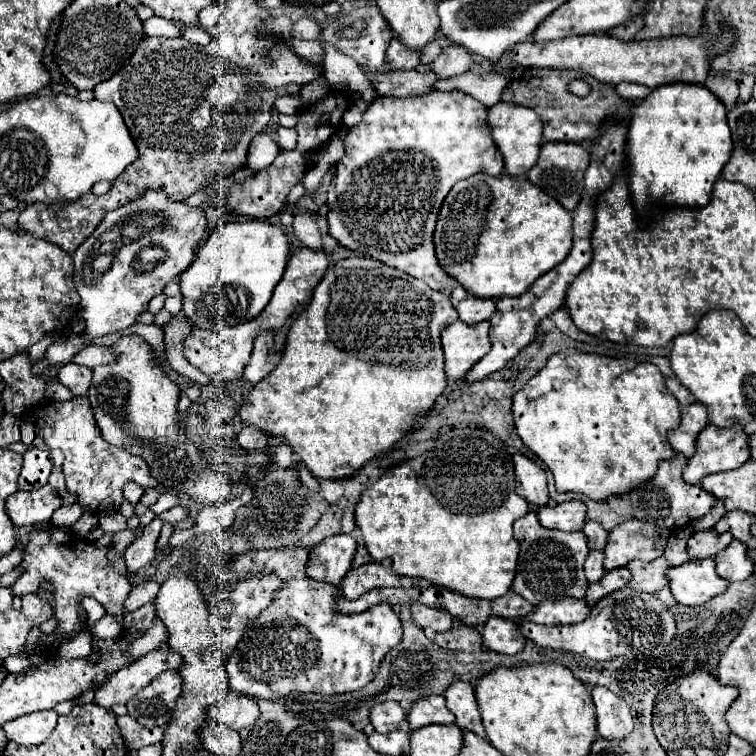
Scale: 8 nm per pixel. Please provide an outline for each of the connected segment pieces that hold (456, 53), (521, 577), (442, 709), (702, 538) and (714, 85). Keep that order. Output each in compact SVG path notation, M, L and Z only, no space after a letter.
M451 45L441 55L431 63L431 71L439 75L439 79L451 79L455 75L461 75L473 67L475 59L473 55L461 47L461 45Z
M531 509L527 515L517 519L513 531L515 539L521 543L519 567L513 581L513 591L517 595L525 597L533 605L537 605L541 599L563 599L563 597L585 599L589 583L583 573L583 563L585 557L589 555L589 547L587 537L581 531L563 533L545 529L543 525L539 525L537 509Z
M429 695L429 697L413 703L413 709L407 715L407 721L409 721L411 729L421 729L421 727L433 725L433 723L453 725L455 715L451 715L451 711L447 711L443 695Z
M697 531L689 537L687 551L691 559L707 559L715 557L733 541L731 533L717 533L717 531Z
M711 73L705 81L705 87L727 107L731 109L737 99L739 99L739 87L737 83L729 77L729 75L723 75L723 73Z

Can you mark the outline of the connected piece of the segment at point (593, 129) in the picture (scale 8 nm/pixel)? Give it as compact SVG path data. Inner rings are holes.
M527 69L517 81L513 79L501 95L503 101L513 101L525 107L531 107L531 101L535 105L537 115L543 119L543 139L545 141L591 141L599 137L599 123L603 119L611 119L611 115L627 115L631 107L635 105L633 99L623 99L617 95L615 87L609 83L601 83L593 79L591 75L585 75L583 71L557 71L557 69ZM573 79L585 79L591 85L591 91L587 97L575 97L567 91L569 81Z

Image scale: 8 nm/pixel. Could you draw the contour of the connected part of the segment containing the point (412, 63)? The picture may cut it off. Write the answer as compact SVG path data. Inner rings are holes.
M393 39L389 49L387 49L387 57L385 57L389 69L415 69L421 63L421 51L407 51L407 47L403 47L403 43L399 43L399 39Z

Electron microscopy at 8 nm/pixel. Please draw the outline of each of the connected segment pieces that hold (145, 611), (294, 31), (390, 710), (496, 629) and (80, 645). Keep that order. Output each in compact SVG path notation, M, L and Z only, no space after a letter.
M155 599L145 603L141 609L127 613L125 615L125 629L135 633L135 635L143 635L143 631L147 631L155 619Z
M299 19L295 21L295 25L291 27L291 35L295 39L317 39L319 31L317 31L317 23L313 23L311 19Z
M395 701L377 703L371 709L371 723L377 733L391 733L399 729L399 723L405 719L405 711Z
M491 617L483 629L483 645L495 653L515 655L525 647L525 641L515 619Z
M83 629L75 639L65 641L57 647L59 659L83 659L91 653L91 635L89 629Z

